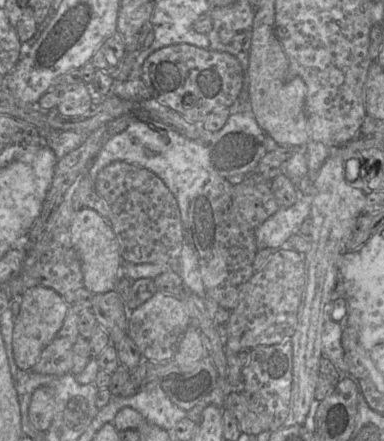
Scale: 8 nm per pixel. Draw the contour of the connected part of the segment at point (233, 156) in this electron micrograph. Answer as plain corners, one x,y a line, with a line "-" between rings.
250,109
231,114
218,132
208,132
200,127
200,135
195,140
151,117
137,117
132,118
123,131
111,136
102,145
88,164
87,170
94,182
99,171
105,166
114,161
124,161
148,169
163,181
177,201
183,227
184,241
178,258
178,274
189,292
204,299
206,291
196,253
186,241
189,205
192,199
201,193
209,177
220,175
236,184
255,172
260,159
278,146
279,144
260,128

